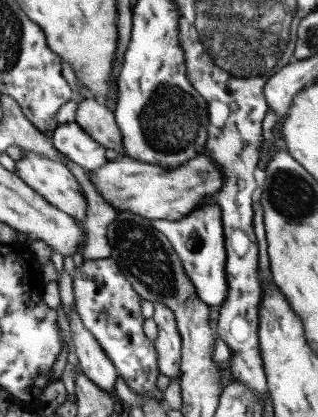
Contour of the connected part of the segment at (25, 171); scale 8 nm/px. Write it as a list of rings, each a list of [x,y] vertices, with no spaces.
[[[23,151],[24,156],[16,161],[16,172],[27,185],[30,185],[37,193],[40,193],[49,203],[57,206],[57,209],[72,215],[84,223],[88,212],[88,198],[83,196],[80,181],[74,172],[63,162],[45,157],[42,153]]]

